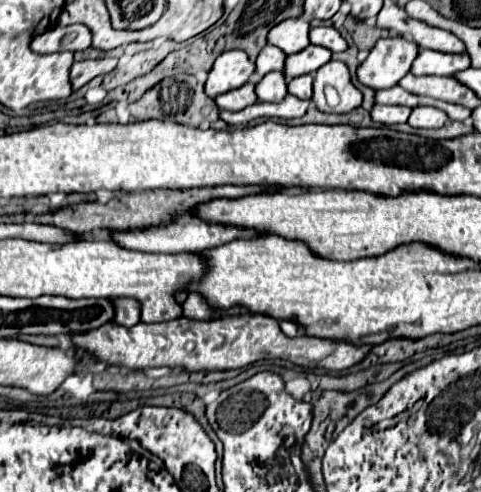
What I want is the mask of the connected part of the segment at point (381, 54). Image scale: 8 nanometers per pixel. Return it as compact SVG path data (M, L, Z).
M404 36L380 38L358 68L360 84L372 90L396 86L410 72L418 50L418 44L414 44L414 40L406 40Z

